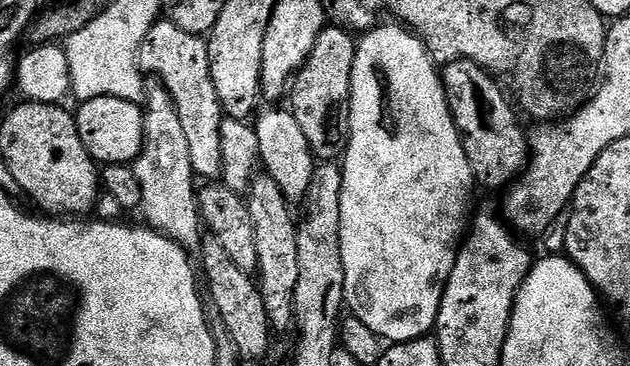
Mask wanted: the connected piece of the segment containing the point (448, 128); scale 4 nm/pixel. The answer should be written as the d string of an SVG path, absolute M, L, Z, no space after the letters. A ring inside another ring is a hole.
M385 23L375 25L370 32L361 34L357 42L358 50L354 56L352 87L350 88L350 141L340 161L342 167L340 255L344 263L345 308L383 342L401 343L427 336L438 324L438 312L446 290L446 280L449 279L450 272L454 270L459 248L468 229L468 218L472 213L470 196L473 195L474 189L476 190L476 182L472 175L472 167L468 167L468 155L464 155L464 143L456 131L456 123L448 107L439 66L417 35L401 24L390 24L394 25L385 25Z

